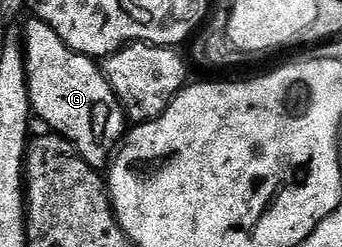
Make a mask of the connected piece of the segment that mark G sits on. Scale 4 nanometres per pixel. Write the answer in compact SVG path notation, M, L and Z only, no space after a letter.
M30 17L26 23L26 51L24 47L24 74L26 94L30 101L30 110L47 123L49 130L60 133L70 142L71 148L89 167L102 169L107 166L112 151L106 148L106 134L110 131L110 110L115 110L114 91L107 85L102 68L89 55L81 55L67 47L64 41L44 21Z

